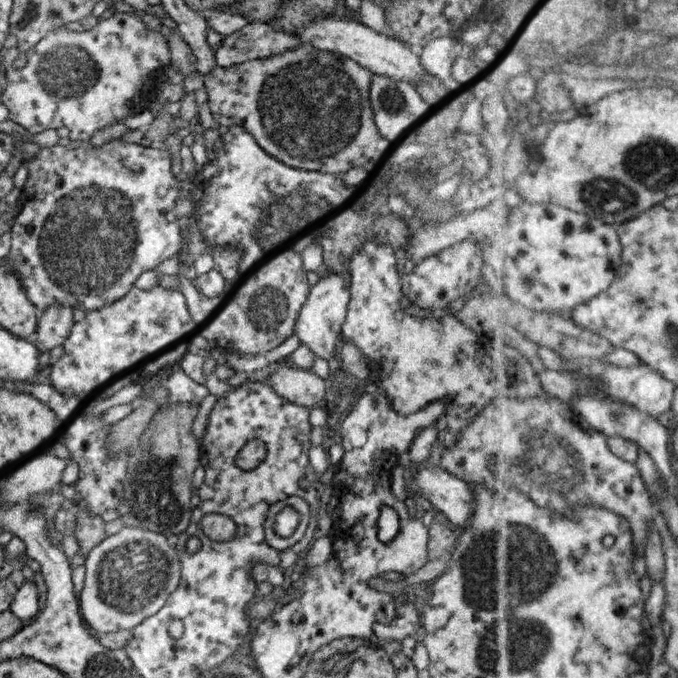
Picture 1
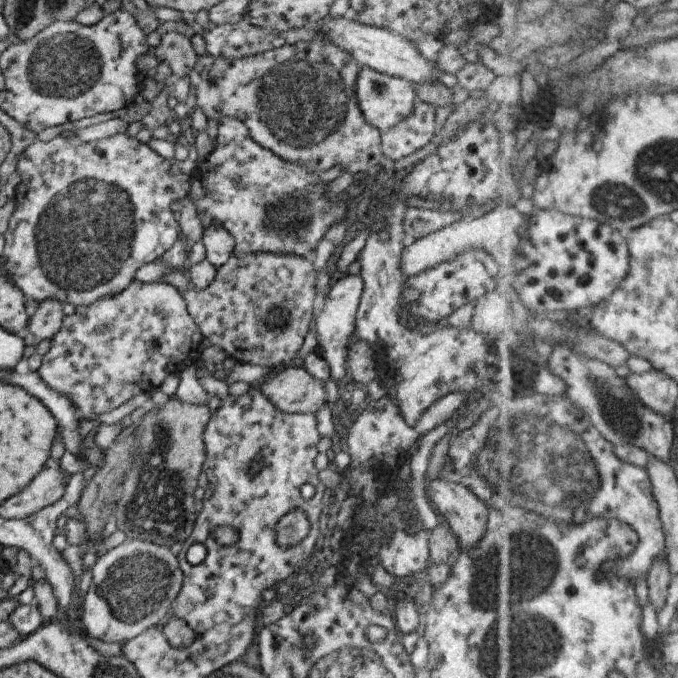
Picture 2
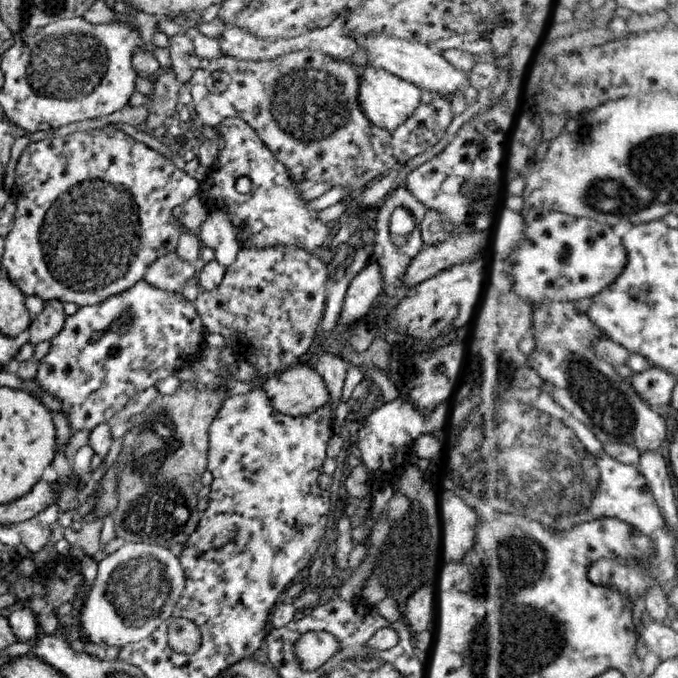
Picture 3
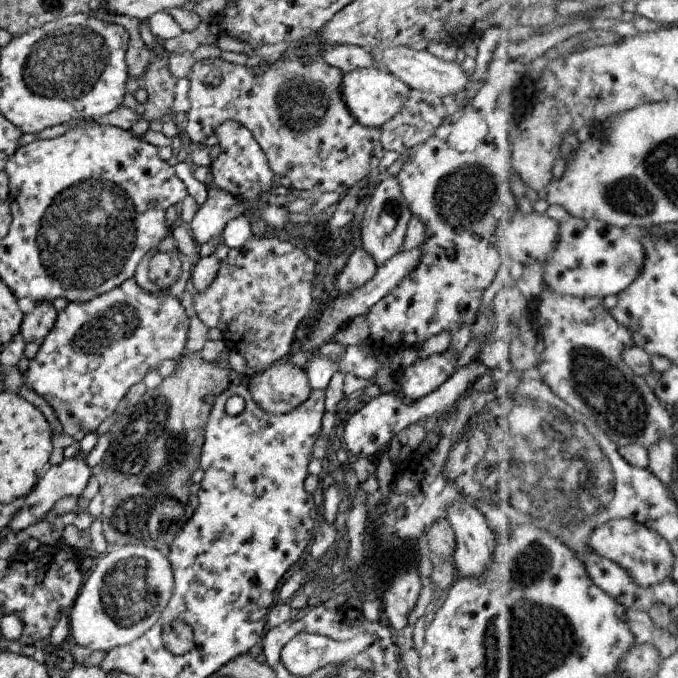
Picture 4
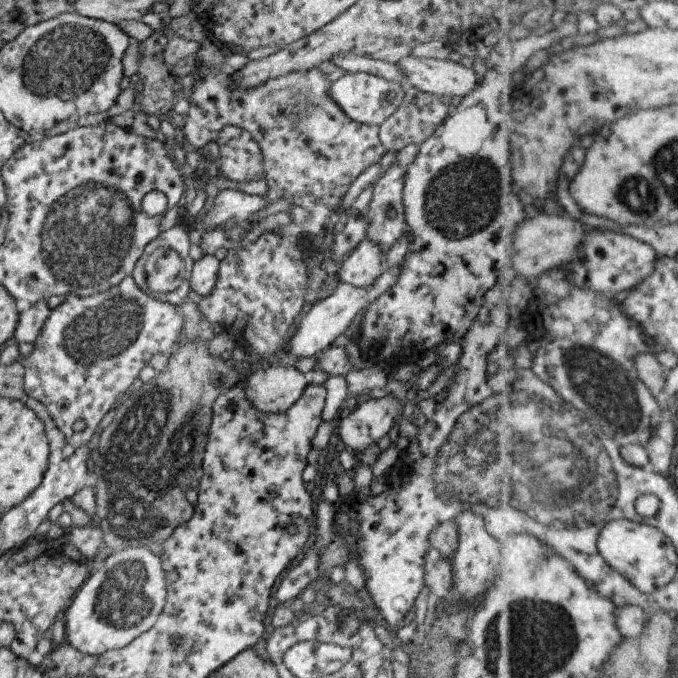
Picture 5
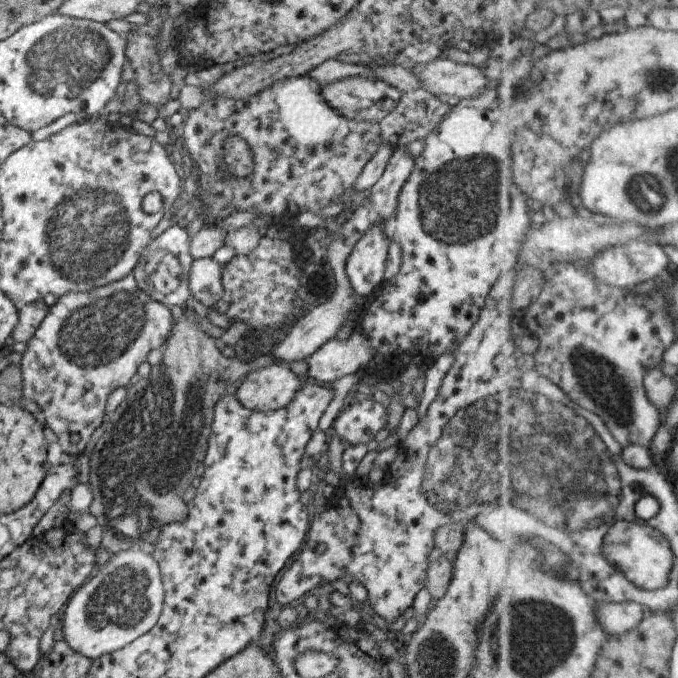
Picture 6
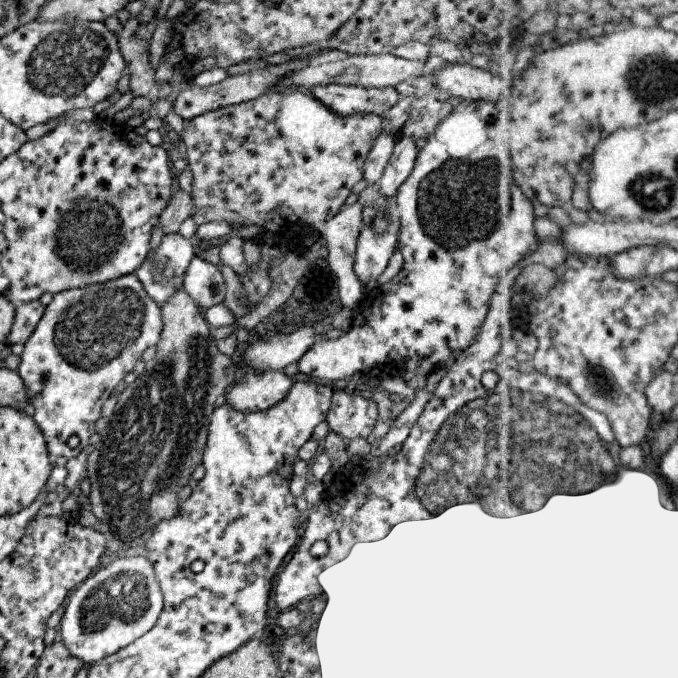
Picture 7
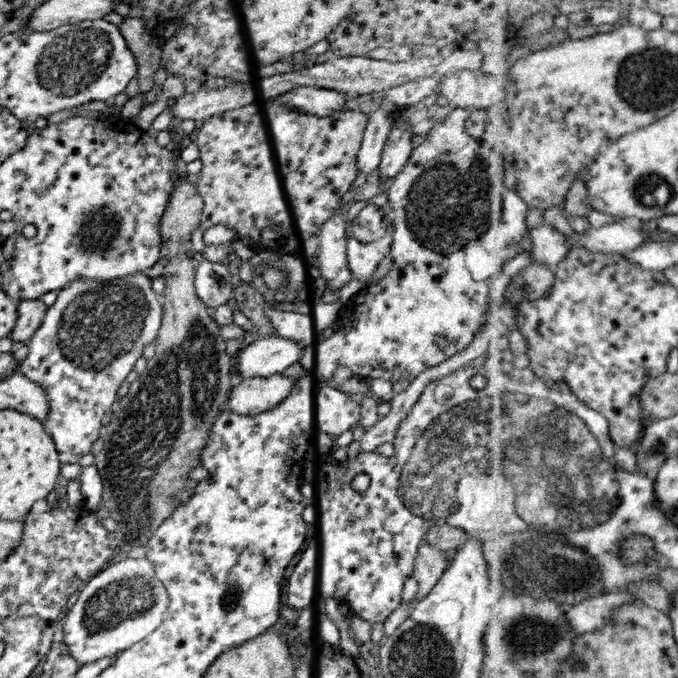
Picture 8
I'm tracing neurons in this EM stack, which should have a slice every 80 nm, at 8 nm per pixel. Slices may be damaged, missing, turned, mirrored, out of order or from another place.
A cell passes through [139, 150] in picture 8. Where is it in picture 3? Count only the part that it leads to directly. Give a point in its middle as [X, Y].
[94, 209]

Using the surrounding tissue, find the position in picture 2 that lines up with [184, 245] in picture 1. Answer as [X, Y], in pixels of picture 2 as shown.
[177, 236]

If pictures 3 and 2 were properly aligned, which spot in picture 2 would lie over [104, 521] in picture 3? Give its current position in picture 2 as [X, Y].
[99, 520]

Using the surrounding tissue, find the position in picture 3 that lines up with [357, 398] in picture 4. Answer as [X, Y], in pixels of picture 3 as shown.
[369, 400]

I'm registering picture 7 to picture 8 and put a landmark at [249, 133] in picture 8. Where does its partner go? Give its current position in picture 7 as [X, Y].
[233, 135]

